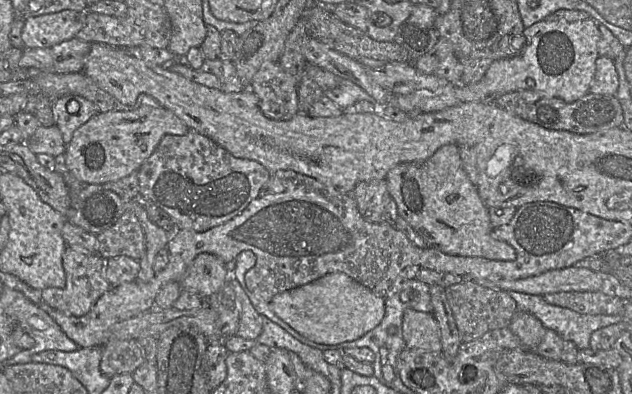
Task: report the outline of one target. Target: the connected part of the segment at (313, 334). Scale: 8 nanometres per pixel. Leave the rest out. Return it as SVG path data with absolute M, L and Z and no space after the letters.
M333 272L305 285L276 294L270 306L274 313L305 338L335 345L359 339L383 319L385 299L345 273Z

